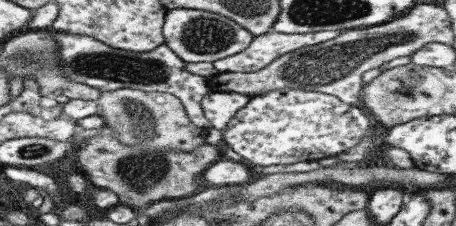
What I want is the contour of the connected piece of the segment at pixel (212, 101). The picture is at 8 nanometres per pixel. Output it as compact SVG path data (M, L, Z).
M210 91L201 101L204 116L210 122L210 127L223 131L231 118L247 103L251 97L241 93L213 93Z

